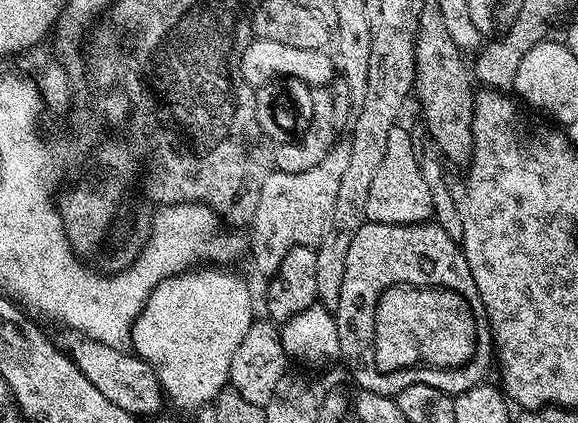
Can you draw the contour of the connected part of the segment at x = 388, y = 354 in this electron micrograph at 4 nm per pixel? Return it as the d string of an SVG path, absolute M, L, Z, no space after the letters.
M395 285L390 287L385 293L380 294L376 310L374 311L374 331L372 332L372 354L377 370L381 374L395 373L399 374L400 369L408 369L411 365L415 367L427 367L429 369L459 369L467 366L471 361L473 354L476 353L477 343L477 323L476 316L471 311L469 304L462 295L458 295L449 289L438 289L435 287L421 287L418 285Z

